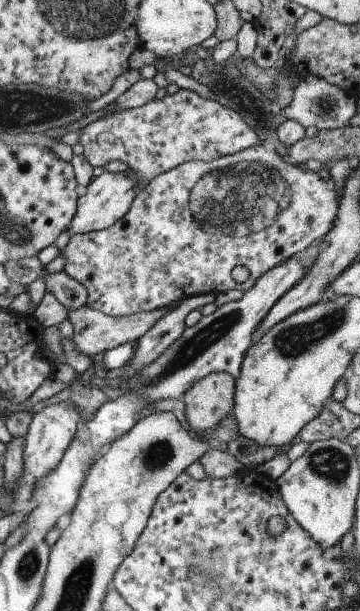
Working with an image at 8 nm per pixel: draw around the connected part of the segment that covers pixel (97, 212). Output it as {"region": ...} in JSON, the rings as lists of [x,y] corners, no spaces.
{"region":[[[130,167],[122,173],[103,171],[97,177],[92,178],[86,187],[86,193],[78,196],[76,213],[74,213],[72,221],[68,223],[68,227],[65,229],[68,231],[70,238],[78,233],[88,233],[110,227],[111,224],[118,221],[128,211],[130,204],[136,197],[134,187],[136,187],[138,179],[142,179],[142,177]]]}

